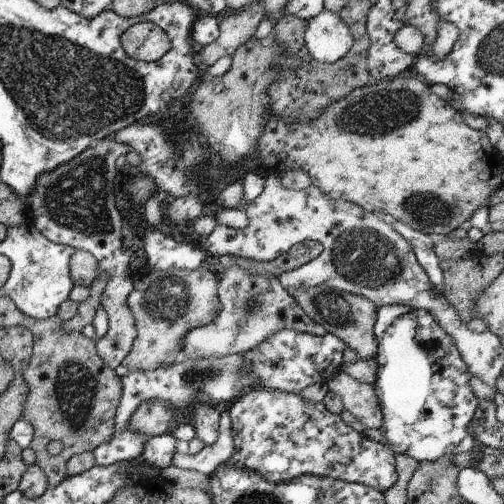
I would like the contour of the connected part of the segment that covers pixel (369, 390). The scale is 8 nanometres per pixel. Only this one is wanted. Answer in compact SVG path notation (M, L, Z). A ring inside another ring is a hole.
M340 370L327 382L329 390L338 394L343 406L366 428L382 428L382 410L376 385L359 382L356 377Z

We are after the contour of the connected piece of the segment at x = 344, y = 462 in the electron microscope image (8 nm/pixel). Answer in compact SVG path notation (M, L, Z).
M259 387L246 390L232 402L228 410L235 446L234 454L225 462L228 467L242 466L254 470L272 484L290 482L298 476L314 475L360 483L385 493L398 481L395 452L385 444L366 438L364 433L358 434L356 430L352 430L352 427L342 422L340 415L330 414L323 403L306 402L299 394Z

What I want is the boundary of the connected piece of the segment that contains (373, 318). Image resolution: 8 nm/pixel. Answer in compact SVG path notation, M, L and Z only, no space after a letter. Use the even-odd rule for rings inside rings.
M326 285L314 288L304 286L297 291L291 290L291 293L316 324L322 325L328 333L341 337L346 344L350 345L350 349L360 356L360 360L376 358L379 342L374 327L377 324L378 306L374 302L370 302L365 296L350 294Z

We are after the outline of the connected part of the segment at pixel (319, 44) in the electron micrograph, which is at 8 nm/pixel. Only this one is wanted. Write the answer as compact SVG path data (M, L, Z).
M324 9L312 20L306 21L305 44L314 59L332 64L350 52L354 46L354 36L350 28L342 22L339 13Z

